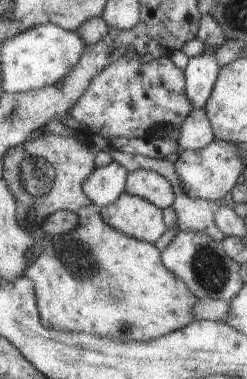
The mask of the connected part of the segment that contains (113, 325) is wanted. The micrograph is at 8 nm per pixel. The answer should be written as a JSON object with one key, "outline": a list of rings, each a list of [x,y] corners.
{"outline":[[[94,204],[80,208],[75,214],[78,226],[66,234],[44,240],[40,256],[24,272],[24,276],[35,282],[35,298],[43,325],[68,332],[110,336],[124,342],[147,342],[179,331],[195,320],[192,306],[199,299],[184,284],[184,280],[167,270],[154,243],[134,240],[108,226],[103,220],[102,209]]]}

